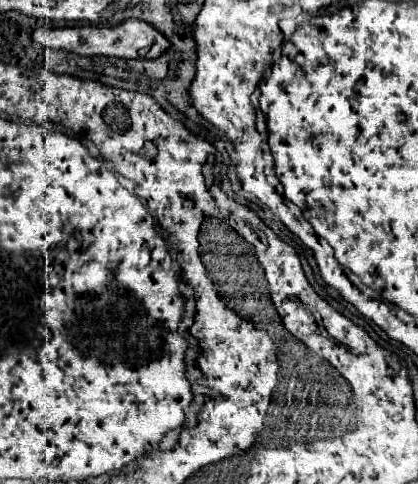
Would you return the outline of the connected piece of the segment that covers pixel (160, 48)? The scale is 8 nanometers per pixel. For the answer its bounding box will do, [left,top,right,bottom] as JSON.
[33,20,169,58]

